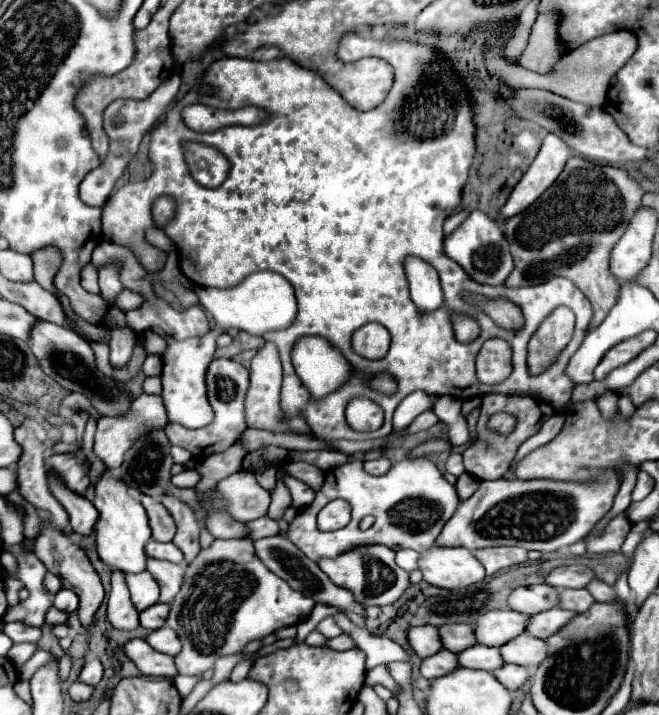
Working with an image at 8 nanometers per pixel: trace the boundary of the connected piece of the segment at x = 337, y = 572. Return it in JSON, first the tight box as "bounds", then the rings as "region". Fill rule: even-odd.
{"bounds":[319,545,409,607],"region":[[[377,545],[359,547],[347,551],[345,555],[339,555],[337,559],[321,559],[319,567],[335,585],[349,589],[355,601],[361,603],[363,607],[391,605],[409,587],[409,573],[395,563],[395,551],[389,547],[377,547]]]}

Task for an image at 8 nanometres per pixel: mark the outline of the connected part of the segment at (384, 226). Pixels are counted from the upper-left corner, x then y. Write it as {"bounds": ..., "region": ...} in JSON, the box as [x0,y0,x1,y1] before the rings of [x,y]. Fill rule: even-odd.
{"bounds":[103,25,593,441],"region":[[[362,25],[355,29],[355,31],[349,33],[349,35],[344,35],[340,41],[339,53],[337,53],[337,55],[339,55],[339,59],[345,61],[345,63],[353,63],[353,61],[359,61],[359,59],[363,59],[363,57],[379,57],[379,59],[385,59],[385,61],[395,69],[395,83],[393,83],[393,89],[389,91],[389,95],[385,97],[385,101],[383,101],[379,107],[371,109],[371,111],[357,111],[357,109],[351,107],[351,105],[349,105],[349,103],[347,103],[347,101],[345,101],[345,99],[343,99],[343,97],[341,97],[341,95],[339,95],[339,93],[321,77],[321,75],[317,75],[315,71],[309,71],[309,69],[305,69],[305,67],[299,67],[297,63],[293,63],[293,61],[287,59],[287,57],[279,57],[279,59],[273,59],[273,61],[267,61],[267,63],[265,63],[265,61],[239,59],[239,57],[227,57],[227,59],[221,59],[221,61],[213,63],[211,69],[205,73],[205,77],[203,77],[203,81],[201,81],[199,87],[209,85],[209,87],[215,89],[215,95],[201,95],[201,93],[199,93],[199,87],[195,87],[195,89],[189,91],[181,101],[177,101],[175,105],[171,105],[169,111],[167,111],[165,121],[161,121],[161,123],[153,129],[153,133],[151,133],[149,157],[151,157],[151,163],[153,163],[153,175],[151,175],[149,179],[141,181],[141,183],[129,183],[129,185],[121,187],[121,189],[119,189],[117,193],[113,193],[113,195],[109,197],[109,201],[105,203],[105,207],[103,207],[103,235],[105,235],[105,239],[111,241],[111,243],[117,243],[117,245],[127,245],[127,247],[131,247],[131,249],[135,251],[139,263],[145,267],[145,271],[157,271],[157,269],[161,269],[161,267],[165,265],[165,253],[161,253],[159,249],[155,249],[153,245],[149,245],[149,243],[145,241],[145,229],[155,225],[153,219],[151,219],[151,203],[153,203],[155,197],[159,197],[161,193],[167,193],[167,195],[173,195],[173,197],[177,199],[177,215],[175,215],[173,221],[165,227],[165,233],[167,233],[167,237],[177,245],[177,251],[179,251],[179,265],[181,265],[181,271],[183,271],[183,275],[185,275],[187,279],[191,279],[193,283],[197,283],[197,285],[201,285],[201,287],[229,289],[229,287],[239,285],[247,275],[251,275],[251,273],[255,273],[255,271],[267,271],[267,269],[269,269],[269,271],[275,271],[275,273],[287,277],[287,281],[289,281],[289,283],[293,285],[293,289],[295,289],[297,309],[299,309],[299,311],[297,311],[297,317],[295,317],[295,321],[293,321],[287,329],[265,333],[263,339],[277,345],[279,355],[281,355],[281,361],[283,361],[281,415],[283,415],[285,419],[297,417],[297,415],[305,417],[305,423],[309,425],[311,433],[313,433],[315,437],[319,437],[319,439],[329,439],[329,441],[337,441],[337,439],[377,439],[377,437],[389,435],[389,433],[391,433],[391,417],[393,417],[393,411],[395,411],[397,403],[401,403],[401,399],[405,399],[405,397],[407,397],[409,393],[413,393],[413,391],[425,391],[427,395],[437,395],[437,397],[441,397],[441,395],[451,395],[451,397],[457,397],[457,399],[463,399],[463,401],[465,401],[465,399],[471,399],[471,397],[487,395],[487,393],[507,393],[507,395],[519,393],[519,395],[539,397],[539,399],[547,401],[549,405],[553,405],[553,409],[555,409],[557,413],[563,413],[565,407],[567,407],[569,401],[571,401],[571,391],[573,391],[573,387],[575,387],[575,383],[565,375],[565,367],[567,367],[571,355],[573,355],[573,353],[577,351],[577,347],[581,345],[581,341],[583,341],[583,337],[585,337],[585,331],[587,331],[587,327],[589,327],[589,323],[591,323],[591,317],[593,317],[591,303],[589,303],[589,301],[585,299],[585,295],[581,295],[581,291],[579,291],[569,279],[565,279],[565,277],[553,277],[553,279],[549,279],[549,281],[545,281],[545,283],[541,283],[541,285],[535,285],[535,287],[521,287],[521,289],[507,289],[505,285],[499,285],[499,287],[479,285],[479,283],[475,283],[471,277],[467,277],[467,273],[465,273],[461,267],[457,267],[457,263],[451,261],[451,259],[443,253],[443,221],[449,217],[449,213],[451,213],[451,211],[459,205],[459,201],[461,201],[461,189],[463,189],[463,185],[465,185],[465,181],[467,181],[467,173],[469,173],[469,167],[471,167],[473,155],[475,155],[475,135],[473,135],[473,133],[475,133],[475,125],[473,125],[473,121],[471,121],[473,113],[471,113],[471,105],[469,105],[467,87],[465,87],[463,81],[453,73],[453,69],[451,69],[451,65],[445,61],[445,57],[443,57],[441,53],[437,53],[435,49],[425,47],[425,45],[407,43],[407,41],[365,39],[363,36],[364,34],[367,34],[367,30],[375,30],[375,27]],[[193,103],[209,105],[209,107],[215,107],[215,109],[231,109],[231,111],[247,106],[261,107],[261,109],[265,109],[265,111],[269,113],[269,117],[267,117],[265,123],[261,123],[261,125],[257,125],[257,127],[227,125],[227,127],[221,127],[221,129],[211,131],[211,133],[199,133],[199,131],[191,131],[191,129],[183,123],[183,119],[181,119],[183,107],[185,107],[185,105],[193,105]],[[183,141],[207,143],[207,145],[211,145],[211,147],[217,147],[217,149],[229,159],[231,171],[229,171],[227,181],[225,181],[221,187],[217,187],[217,189],[205,189],[205,187],[201,187],[201,185],[189,175],[189,169],[187,169],[185,159],[183,159]],[[409,255],[415,255],[415,257],[427,261],[429,265],[433,265],[433,267],[437,269],[439,279],[441,279],[441,285],[443,285],[443,293],[445,293],[445,305],[443,305],[441,309],[429,311],[429,313],[421,313],[421,311],[415,307],[415,303],[411,301],[411,297],[409,297],[409,285],[407,285],[407,275],[405,275],[405,267],[403,267],[403,263],[405,263],[405,259],[407,259]],[[465,291],[467,291],[467,293],[475,293],[475,295],[483,295],[483,297],[491,297],[491,299],[493,299],[493,297],[509,297],[511,303],[515,303],[515,305],[521,309],[523,317],[525,317],[523,327],[519,327],[517,331],[497,327],[495,321],[491,321],[491,317],[485,315],[477,305],[471,305],[471,303],[467,303],[467,301],[463,299],[461,293],[465,293]],[[559,305],[565,305],[565,307],[573,309],[573,313],[577,315],[575,339],[561,351],[561,355],[557,357],[557,363],[553,363],[553,365],[549,367],[549,371],[545,371],[545,373],[539,375],[539,377],[531,377],[531,375],[527,373],[527,363],[525,363],[525,359],[527,359],[527,343],[529,343],[531,335],[535,333],[535,329],[539,327],[539,323],[541,323],[555,307],[559,307]],[[453,309],[455,309],[455,311],[461,311],[461,313],[467,313],[467,315],[471,315],[471,317],[475,317],[475,319],[479,319],[481,335],[479,335],[473,343],[463,345],[463,343],[459,343],[459,341],[453,337],[453,333],[451,333],[451,321],[449,321],[449,313],[451,313]],[[369,321],[381,323],[381,325],[391,333],[391,347],[389,347],[389,353],[387,353],[383,359],[377,359],[377,361],[363,359],[363,357],[359,357],[359,355],[351,349],[351,335],[353,335],[353,331],[359,329],[359,327],[363,327],[363,325],[369,323]],[[305,335],[317,335],[317,337],[329,339],[329,343],[333,343],[333,347],[337,347],[339,351],[343,351],[345,359],[349,359],[349,363],[353,363],[353,367],[357,367],[357,371],[365,371],[365,375],[377,375],[377,373],[389,373],[389,375],[393,375],[393,379],[397,381],[397,391],[393,393],[393,397],[373,397],[373,391],[369,391],[369,387],[365,387],[365,383],[361,383],[361,379],[355,379],[353,383],[349,383],[349,385],[345,385],[345,387],[339,387],[337,391],[333,391],[333,395],[327,395],[325,399],[313,399],[313,397],[309,395],[307,387],[303,387],[301,379],[295,375],[295,369],[293,369],[293,365],[291,365],[291,349],[293,349],[293,343],[295,343],[297,339],[305,337]],[[491,337],[509,339],[509,343],[511,343],[511,347],[513,347],[513,373],[511,373],[511,377],[509,377],[505,383],[501,383],[501,385],[483,385],[483,383],[477,381],[477,375],[475,375],[475,357],[477,357],[477,353],[479,353],[483,341],[487,341],[487,339],[491,339]],[[353,397],[369,397],[369,399],[373,399],[375,403],[379,403],[379,405],[383,407],[383,411],[385,411],[385,423],[381,425],[381,429],[371,431],[371,433],[359,433],[359,431],[353,431],[353,429],[347,425],[347,421],[345,421],[345,407],[347,407],[347,403],[349,403]]]}

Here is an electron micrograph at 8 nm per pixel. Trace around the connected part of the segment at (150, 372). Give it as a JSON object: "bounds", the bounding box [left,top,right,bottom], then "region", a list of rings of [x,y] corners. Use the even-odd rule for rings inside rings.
{"bounds":[143,355,163,377],"region":[[[147,355],[145,363],[143,363],[143,373],[145,373],[145,377],[161,375],[161,369],[163,369],[161,357],[159,357],[159,355]]]}

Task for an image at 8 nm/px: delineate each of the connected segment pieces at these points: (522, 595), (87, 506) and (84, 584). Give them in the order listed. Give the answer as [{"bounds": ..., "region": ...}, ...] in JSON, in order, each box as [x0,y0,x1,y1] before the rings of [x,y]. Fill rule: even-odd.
[{"bounds":[509,583,559,615],"region":[[[547,583],[517,587],[509,597],[509,607],[525,615],[537,615],[557,605],[559,605],[559,591],[555,587],[549,587]]]},{"bounds":[51,477,99,535],"region":[[[55,477],[51,479],[51,491],[53,495],[59,499],[59,503],[65,507],[65,511],[69,513],[69,521],[71,521],[71,529],[77,535],[93,535],[95,531],[95,523],[99,519],[99,513],[95,511],[93,503],[87,501],[85,497],[75,495],[73,491],[69,491],[61,481],[57,481]]]},{"bounds":[35,519,105,627],"region":[[[43,519],[41,521],[41,531],[35,539],[35,555],[43,561],[43,565],[47,567],[49,573],[57,575],[61,579],[61,585],[65,589],[71,589],[75,595],[79,595],[79,621],[83,623],[83,627],[91,627],[93,623],[93,615],[97,613],[99,605],[103,603],[103,597],[105,597],[105,591],[103,591],[103,585],[101,585],[101,579],[99,575],[95,573],[93,565],[89,563],[85,551],[71,539],[71,535],[67,535],[65,531],[57,531],[49,519]]]}]

